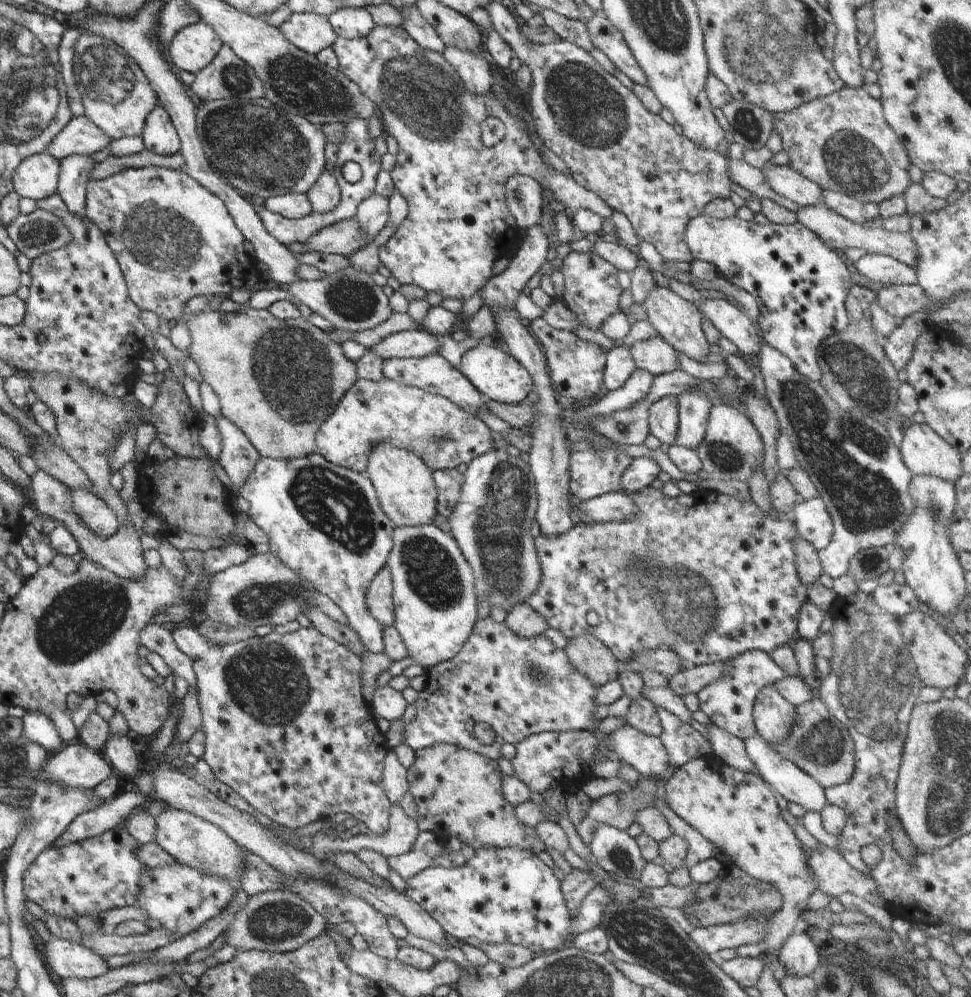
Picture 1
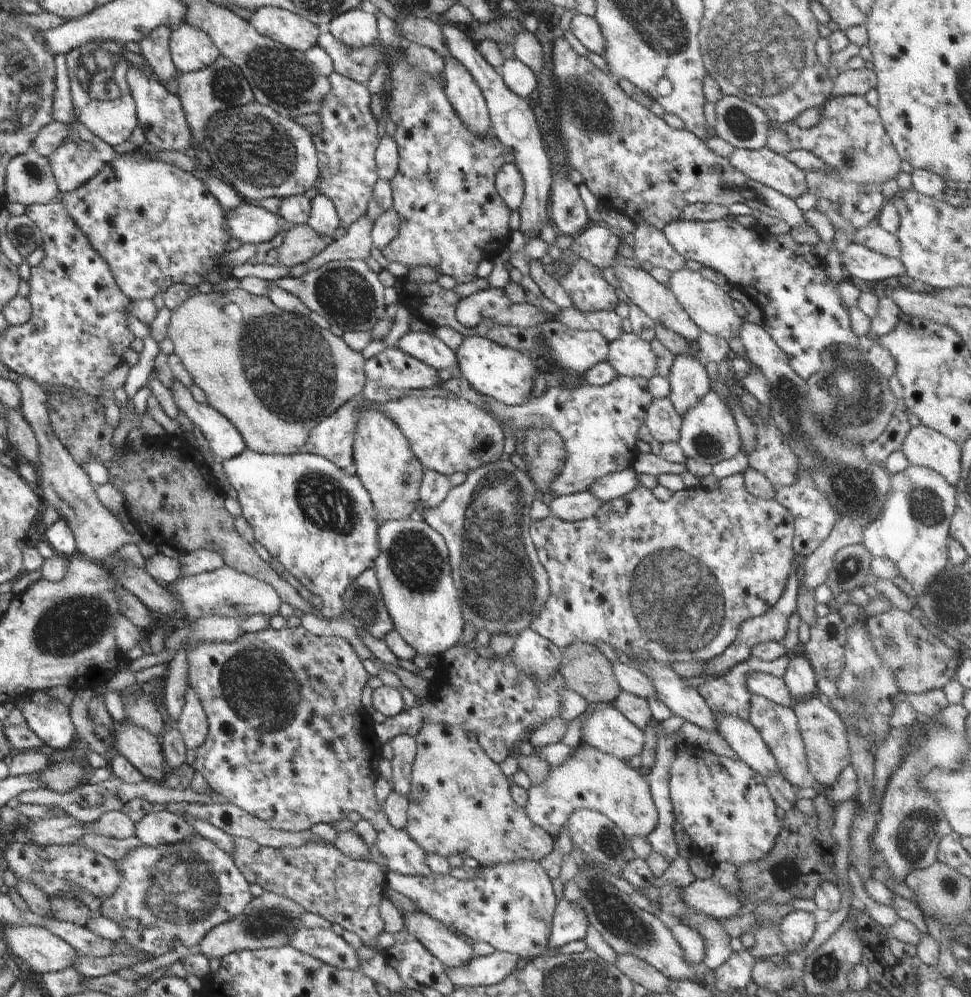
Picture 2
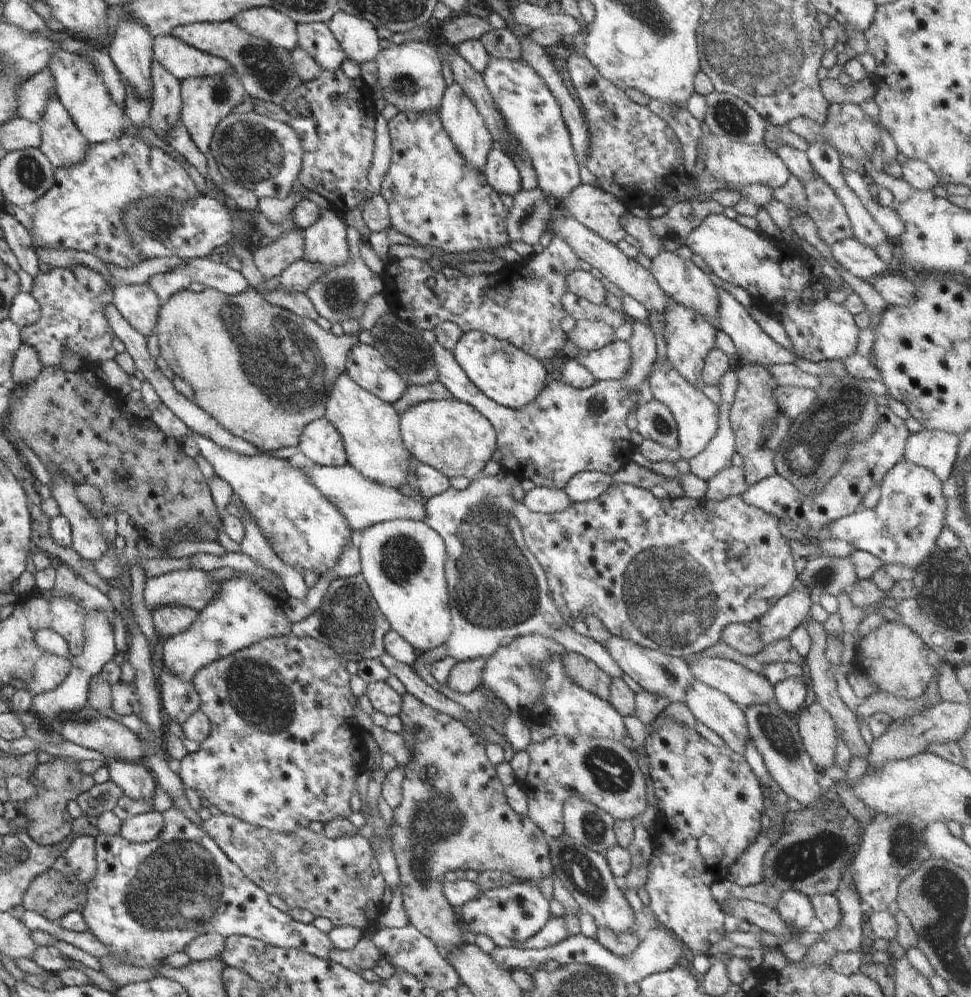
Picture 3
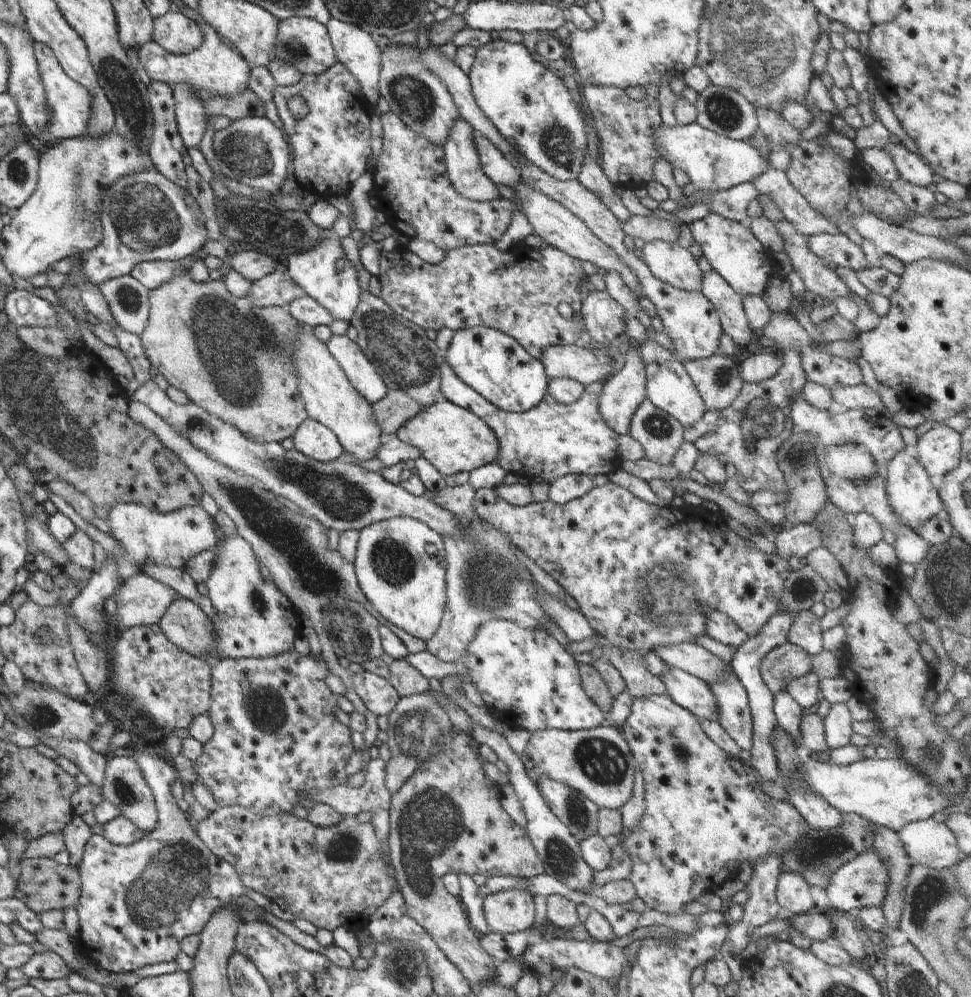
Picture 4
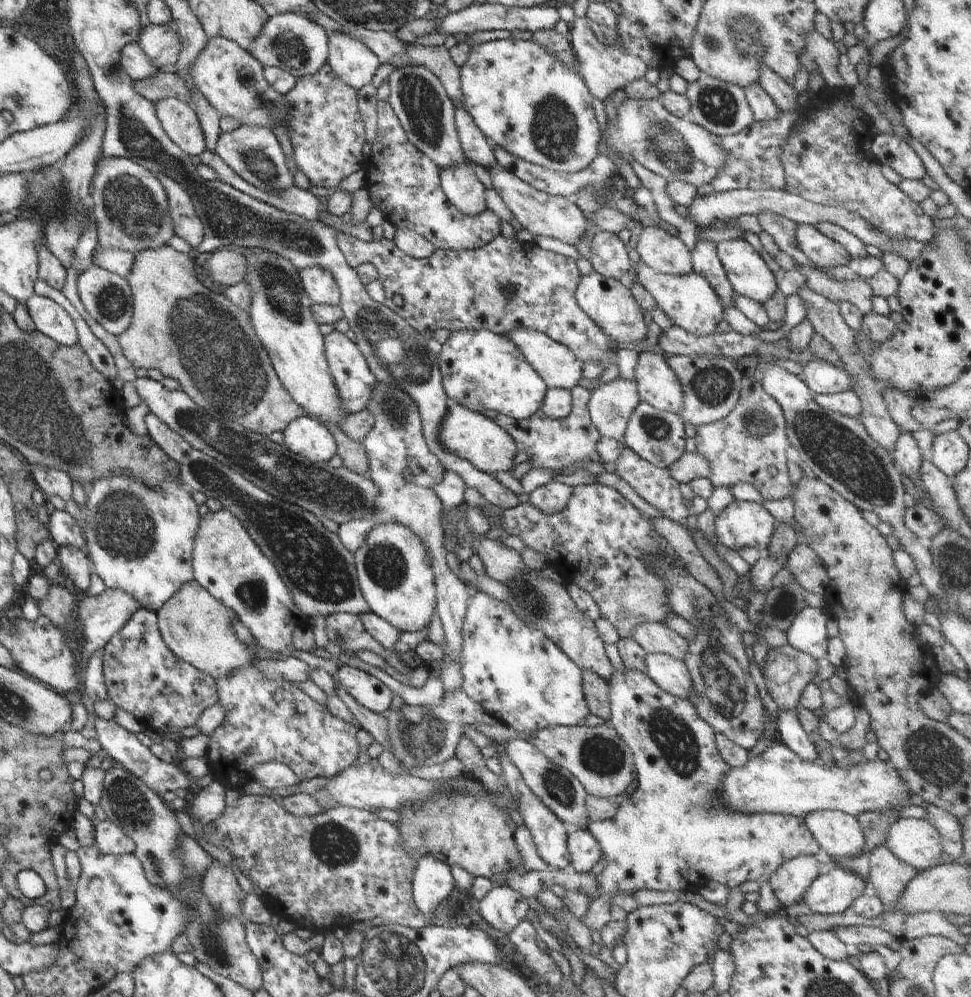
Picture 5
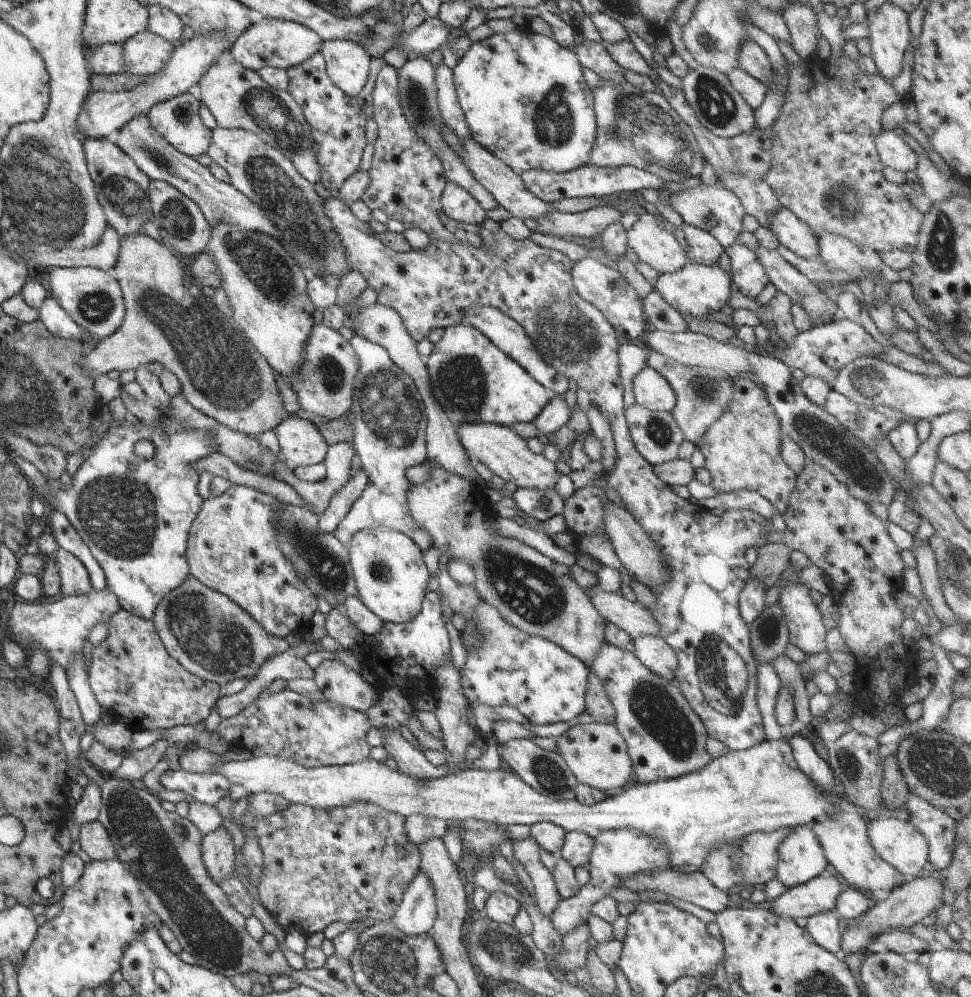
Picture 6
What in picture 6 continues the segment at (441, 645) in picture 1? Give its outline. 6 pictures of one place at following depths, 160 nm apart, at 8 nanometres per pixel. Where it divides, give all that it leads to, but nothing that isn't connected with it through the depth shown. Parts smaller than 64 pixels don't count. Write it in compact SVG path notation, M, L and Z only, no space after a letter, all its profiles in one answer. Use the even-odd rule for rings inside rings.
M364 529L351 538L349 561L359 599L385 623L407 623L420 612L428 590L430 573L422 558L421 548L401 532Z

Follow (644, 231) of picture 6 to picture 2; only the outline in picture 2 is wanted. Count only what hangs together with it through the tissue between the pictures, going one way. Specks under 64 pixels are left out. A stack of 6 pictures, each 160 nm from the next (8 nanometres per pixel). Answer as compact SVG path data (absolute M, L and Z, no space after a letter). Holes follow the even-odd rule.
M685 268L672 272L668 287L701 331L706 331L727 341L739 336L741 324L744 321L736 314L733 307L734 300L730 298L727 292L720 289L718 285L704 279L700 273Z

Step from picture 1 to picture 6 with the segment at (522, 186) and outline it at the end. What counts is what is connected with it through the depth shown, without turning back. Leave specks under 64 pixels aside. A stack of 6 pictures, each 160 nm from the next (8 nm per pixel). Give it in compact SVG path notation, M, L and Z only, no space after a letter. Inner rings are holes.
M444 64L434 68L437 103L445 126L452 128L454 134L460 139L470 139L471 132L456 96L453 71Z

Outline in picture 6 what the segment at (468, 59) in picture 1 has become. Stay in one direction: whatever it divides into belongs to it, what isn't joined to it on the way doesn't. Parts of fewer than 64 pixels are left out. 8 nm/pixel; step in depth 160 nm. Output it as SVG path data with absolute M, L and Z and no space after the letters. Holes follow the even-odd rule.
M452 181L445 184L441 203L445 213L452 220L469 225L480 225L486 218L486 211L480 203L465 188Z

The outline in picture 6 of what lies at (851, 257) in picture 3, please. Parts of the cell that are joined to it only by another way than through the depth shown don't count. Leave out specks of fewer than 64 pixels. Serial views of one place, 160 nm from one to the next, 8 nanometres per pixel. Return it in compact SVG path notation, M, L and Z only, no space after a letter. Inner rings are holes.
M781 206L779 211L769 219L768 228L776 235L779 243L794 254L805 259L818 258L818 237L791 210Z

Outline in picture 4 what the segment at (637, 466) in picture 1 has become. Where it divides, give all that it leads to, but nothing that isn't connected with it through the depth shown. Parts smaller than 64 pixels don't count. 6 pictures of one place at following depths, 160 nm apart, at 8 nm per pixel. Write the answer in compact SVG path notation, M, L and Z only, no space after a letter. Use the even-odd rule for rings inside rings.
M569 474L557 478L552 484L550 484L548 496L549 500L554 504L563 505L568 501L583 497L594 487L591 476Z

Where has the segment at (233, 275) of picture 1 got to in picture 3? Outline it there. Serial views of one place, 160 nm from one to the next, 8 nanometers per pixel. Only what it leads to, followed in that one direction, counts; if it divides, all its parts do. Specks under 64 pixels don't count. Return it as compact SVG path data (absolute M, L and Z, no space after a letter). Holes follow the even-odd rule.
M128 125L128 128L125 128L125 133L115 141L108 141L103 143L98 143L92 145L87 150L85 159L77 165L71 167L65 167L61 169L54 169L55 183L54 186L44 195L41 199L38 199L34 206L30 207L28 211L30 212L30 216L33 220L33 230L32 237L31 232L27 232L31 236L31 243L35 248L36 245L46 244L46 246L62 246L62 248L68 248L68 250L80 250L80 252L90 252L90 254L94 254L94 256L98 256L102 262L110 262L110 264L114 264L114 266L118 266L118 268L132 268L132 266L136 266L136 264L140 264L140 262L144 262L146 258L138 249L133 248L133 238L130 236L129 230L125 225L125 210L128 209L131 205L134 205L137 201L142 201L144 199L150 199L151 197L157 197L158 199L176 199L180 202L193 201L195 198L198 198L204 193L202 193L198 186L192 181L192 178L186 170L176 160L173 160L168 153L162 151L162 149L158 147L150 147L143 144L142 141L136 139L136 134L140 132L140 129L134 128Z

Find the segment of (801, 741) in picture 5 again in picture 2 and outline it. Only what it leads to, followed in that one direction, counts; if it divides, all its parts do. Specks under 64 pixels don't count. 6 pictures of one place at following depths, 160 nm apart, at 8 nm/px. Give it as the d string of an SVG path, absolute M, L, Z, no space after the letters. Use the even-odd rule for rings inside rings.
M800 652L790 654L789 665L783 679L792 698L800 701L816 690L818 675L812 663Z

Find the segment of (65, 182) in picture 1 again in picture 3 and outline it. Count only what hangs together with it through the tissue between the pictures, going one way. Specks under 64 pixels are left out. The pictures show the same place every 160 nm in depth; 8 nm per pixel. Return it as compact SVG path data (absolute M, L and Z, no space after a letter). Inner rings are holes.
M56 94L51 97L45 115L38 124L41 130L39 149L48 157L54 169L71 167L85 159L91 142L78 130Z

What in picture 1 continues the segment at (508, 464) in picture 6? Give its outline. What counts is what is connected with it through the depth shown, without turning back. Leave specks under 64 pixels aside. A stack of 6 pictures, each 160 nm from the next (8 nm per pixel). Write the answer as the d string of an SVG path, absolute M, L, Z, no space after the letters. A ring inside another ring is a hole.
M383 377L379 381L356 379L340 399L336 410L322 423L315 436L317 453L328 462L365 474L374 446L386 443L415 454L431 470L456 469L462 462L492 451L491 430L478 417L471 416L450 399L435 395L415 386L398 384Z

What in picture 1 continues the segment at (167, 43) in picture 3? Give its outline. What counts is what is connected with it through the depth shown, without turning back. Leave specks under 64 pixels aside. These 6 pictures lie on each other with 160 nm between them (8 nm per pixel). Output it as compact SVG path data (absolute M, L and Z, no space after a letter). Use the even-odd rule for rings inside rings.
M200 20L180 29L172 37L167 58L178 68L196 74L214 60L222 45L216 31Z

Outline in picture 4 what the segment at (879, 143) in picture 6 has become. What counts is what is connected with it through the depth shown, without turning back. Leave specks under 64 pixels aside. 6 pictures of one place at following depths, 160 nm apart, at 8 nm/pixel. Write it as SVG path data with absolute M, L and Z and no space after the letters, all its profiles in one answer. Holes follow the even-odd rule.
M889 142L885 148L903 179L910 184L927 187L937 179L932 169L918 156L910 152L904 145L893 145Z

